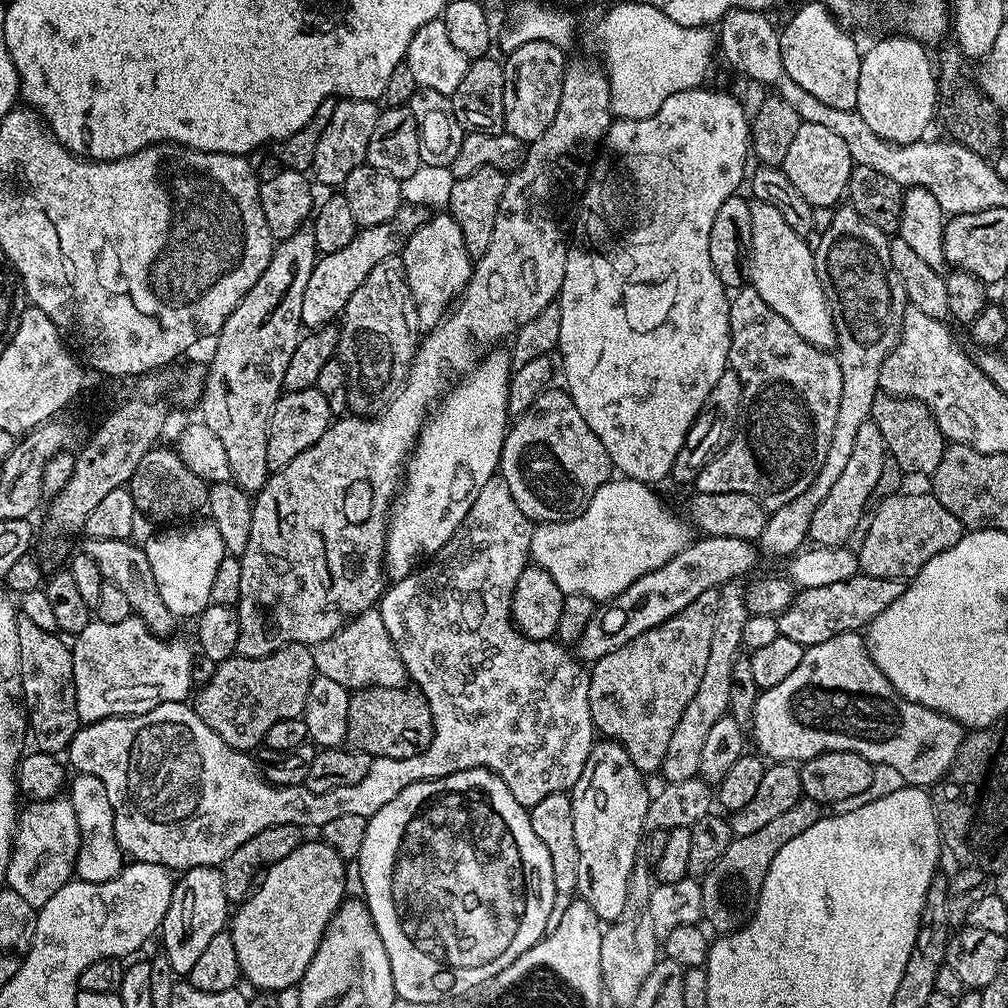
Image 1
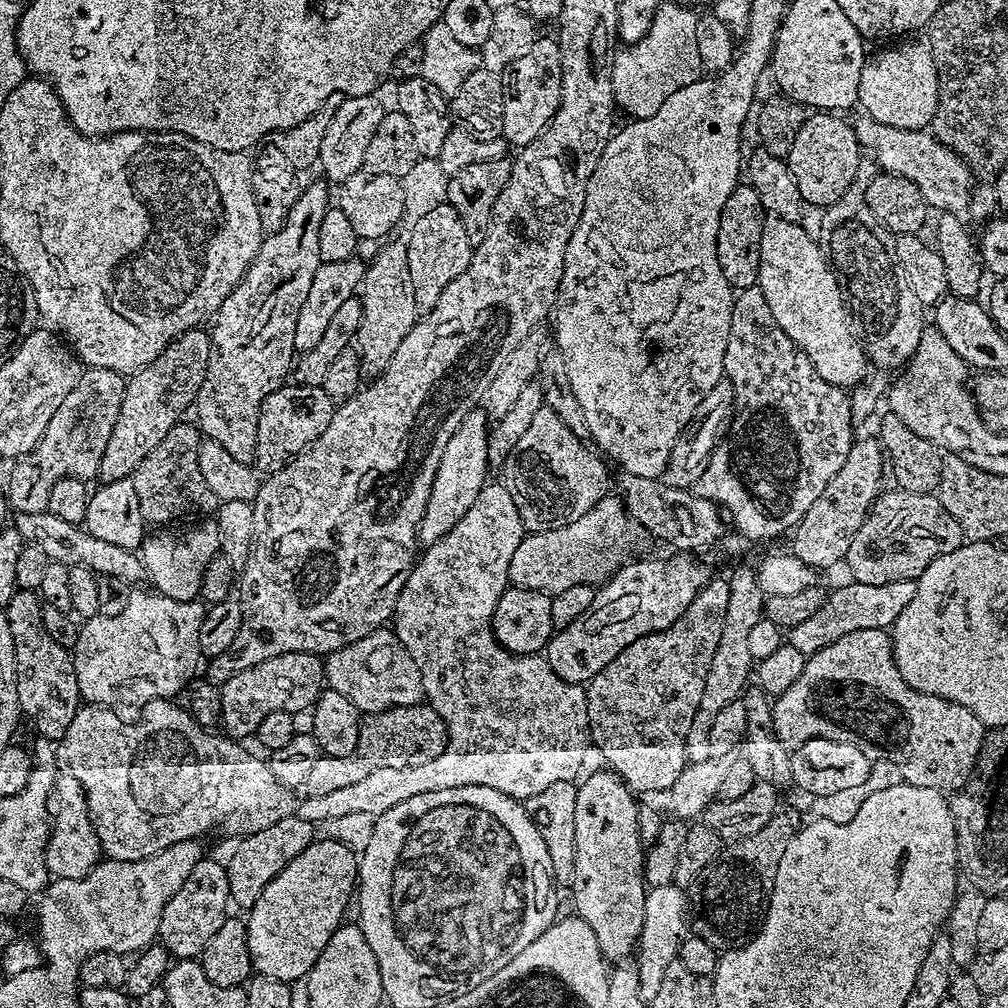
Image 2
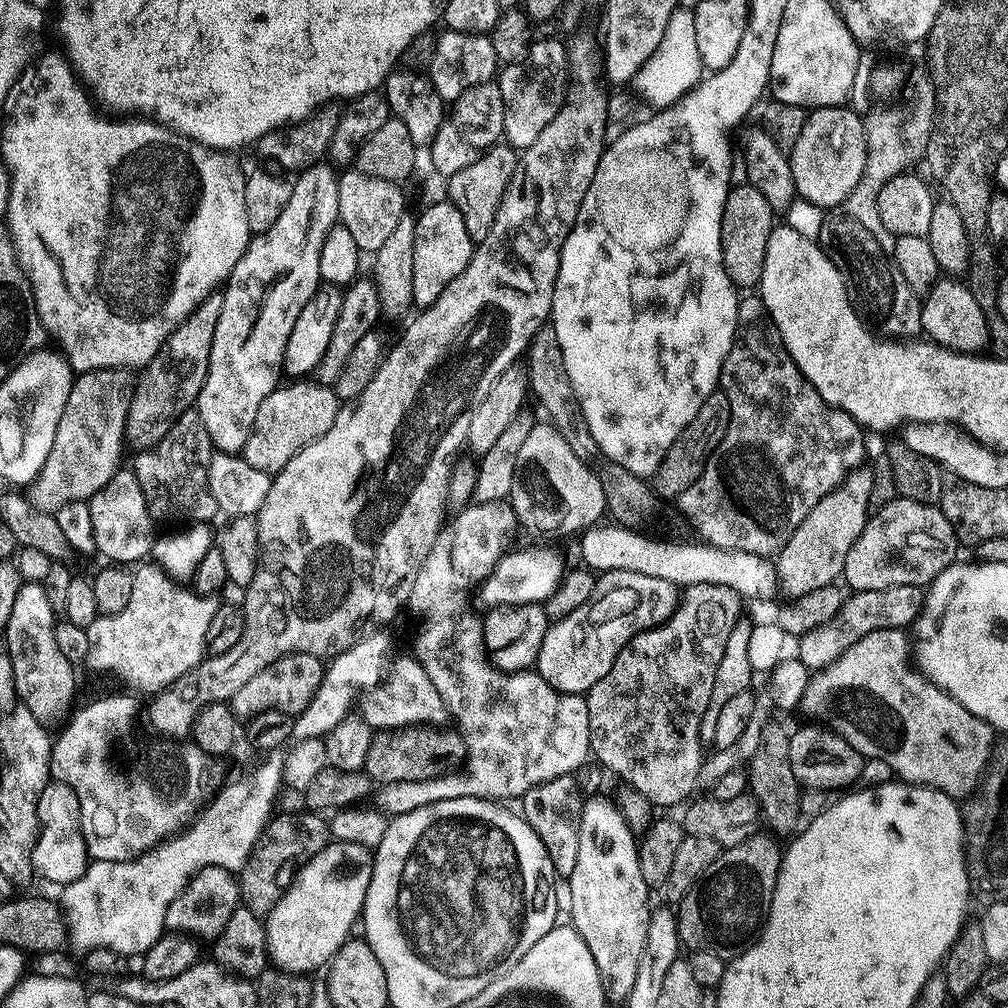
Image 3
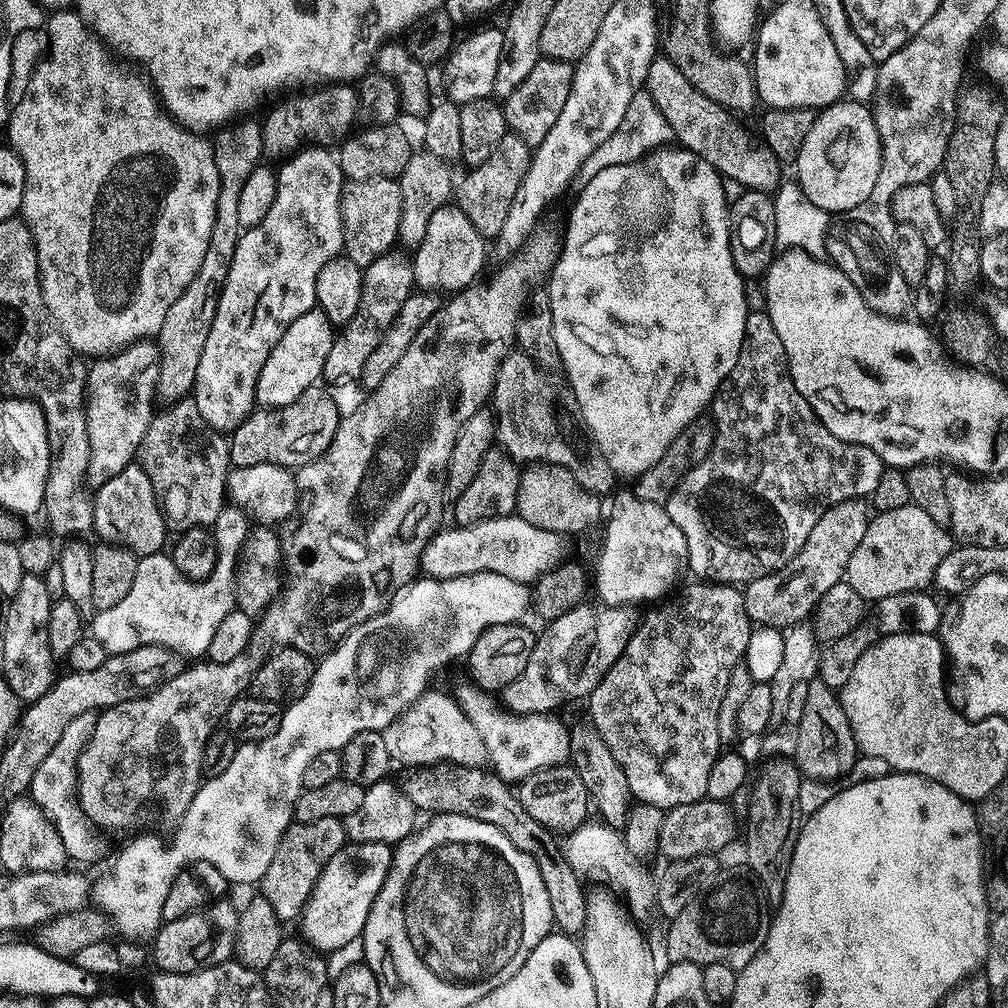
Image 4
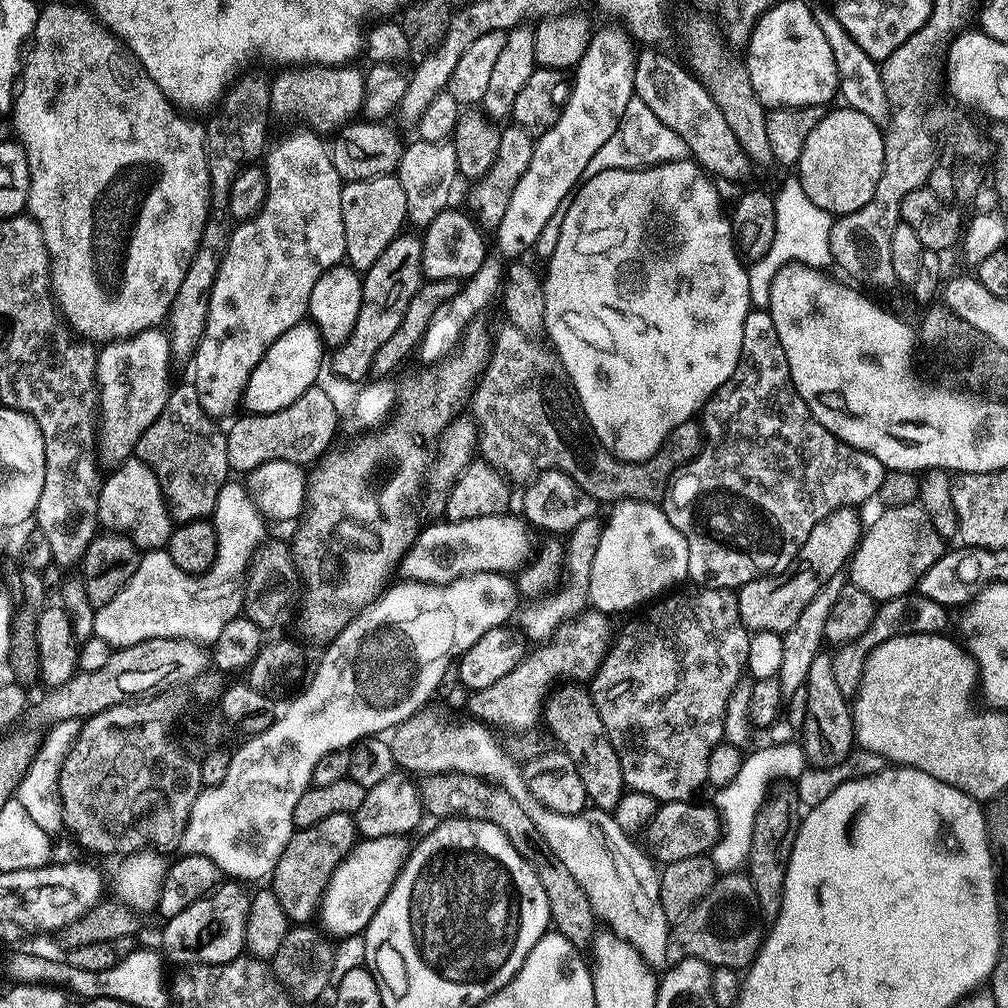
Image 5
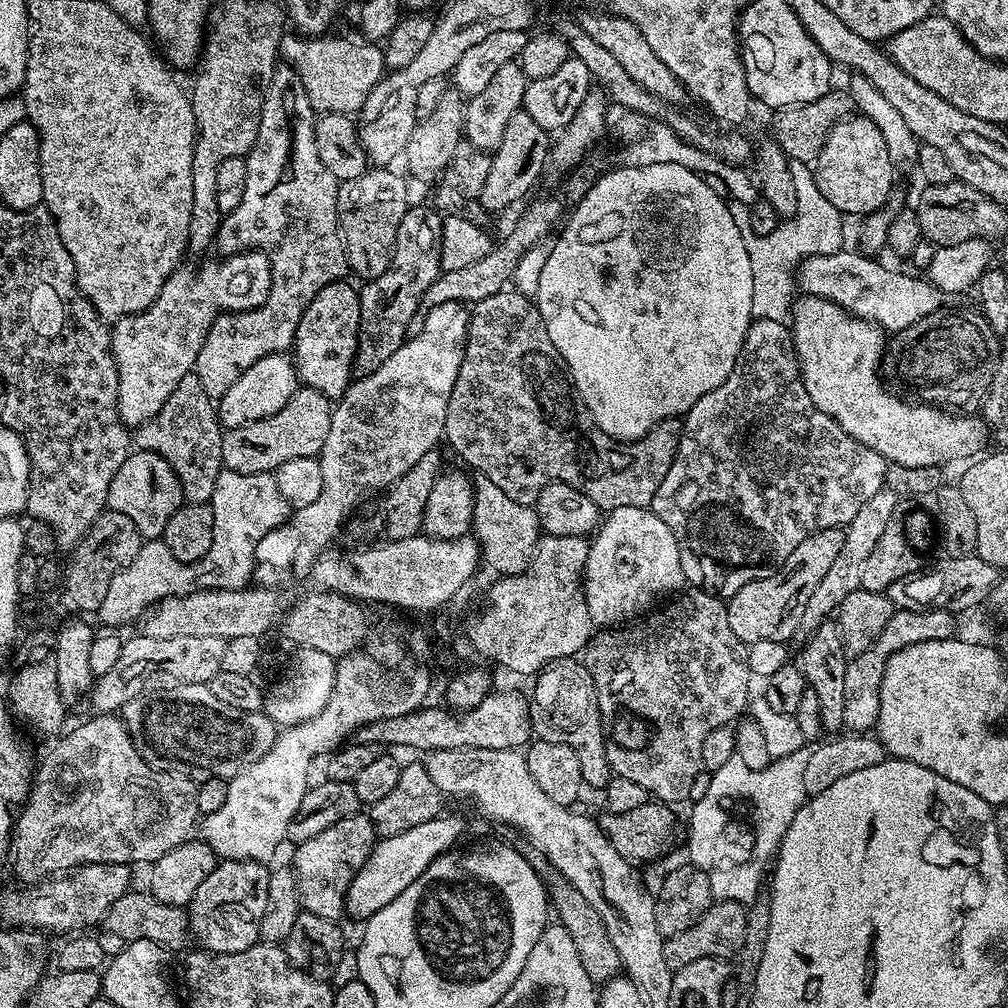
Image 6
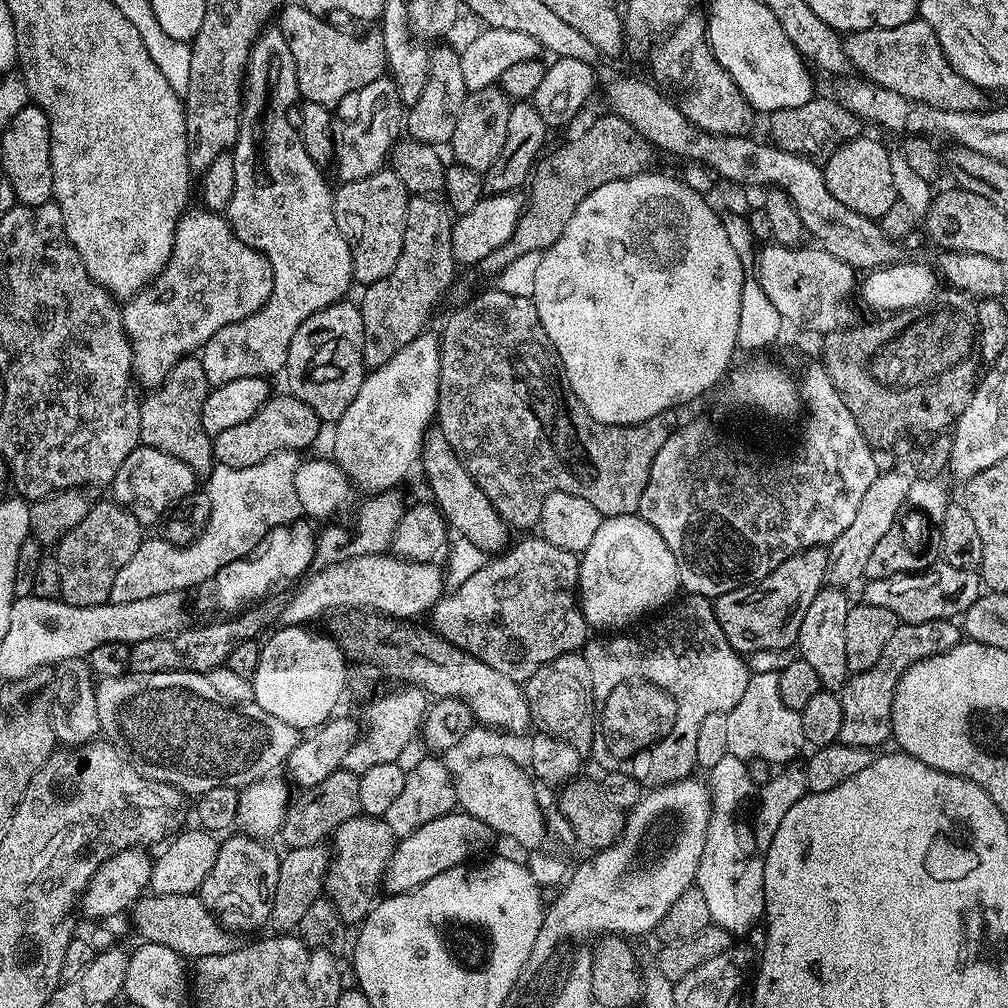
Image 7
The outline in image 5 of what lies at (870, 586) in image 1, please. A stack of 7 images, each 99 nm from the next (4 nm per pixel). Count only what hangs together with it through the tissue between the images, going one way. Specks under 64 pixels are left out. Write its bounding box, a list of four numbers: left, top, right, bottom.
[832,594,949,697]

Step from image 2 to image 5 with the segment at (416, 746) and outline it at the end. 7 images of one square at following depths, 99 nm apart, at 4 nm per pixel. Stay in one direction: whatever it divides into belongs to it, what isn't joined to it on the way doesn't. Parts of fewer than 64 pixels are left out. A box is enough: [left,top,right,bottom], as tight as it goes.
[419,772,598,950]

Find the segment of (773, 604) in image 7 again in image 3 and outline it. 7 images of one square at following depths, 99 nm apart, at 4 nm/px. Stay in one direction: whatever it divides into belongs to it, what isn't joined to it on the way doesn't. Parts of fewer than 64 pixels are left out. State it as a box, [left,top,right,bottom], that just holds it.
[774,466,871,600]

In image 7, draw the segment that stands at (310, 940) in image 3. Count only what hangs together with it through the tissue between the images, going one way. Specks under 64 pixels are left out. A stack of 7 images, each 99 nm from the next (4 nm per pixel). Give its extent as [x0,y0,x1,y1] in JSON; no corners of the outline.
[382,810,494,893]

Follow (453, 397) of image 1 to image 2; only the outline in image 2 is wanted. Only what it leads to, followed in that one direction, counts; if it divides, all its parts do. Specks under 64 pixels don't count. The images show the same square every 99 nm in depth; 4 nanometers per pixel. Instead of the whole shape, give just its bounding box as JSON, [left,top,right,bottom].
[418,410,489,546]

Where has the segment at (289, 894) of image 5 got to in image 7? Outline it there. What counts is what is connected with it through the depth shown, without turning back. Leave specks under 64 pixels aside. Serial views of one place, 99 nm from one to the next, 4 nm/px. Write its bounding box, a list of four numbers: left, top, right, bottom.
[324,814,398,926]

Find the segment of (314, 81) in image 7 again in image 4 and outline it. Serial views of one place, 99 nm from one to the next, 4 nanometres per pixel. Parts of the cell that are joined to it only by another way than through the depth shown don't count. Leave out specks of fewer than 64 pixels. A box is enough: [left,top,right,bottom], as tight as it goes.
[260,83,360,158]

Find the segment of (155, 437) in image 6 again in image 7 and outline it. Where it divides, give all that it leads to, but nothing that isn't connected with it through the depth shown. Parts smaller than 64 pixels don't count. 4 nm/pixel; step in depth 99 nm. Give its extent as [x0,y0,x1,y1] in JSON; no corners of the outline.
[140,354,214,478]

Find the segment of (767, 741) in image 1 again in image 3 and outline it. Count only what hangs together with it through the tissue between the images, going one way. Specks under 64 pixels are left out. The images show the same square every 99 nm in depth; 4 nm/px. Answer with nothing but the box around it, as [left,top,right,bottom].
[802,628,998,798]

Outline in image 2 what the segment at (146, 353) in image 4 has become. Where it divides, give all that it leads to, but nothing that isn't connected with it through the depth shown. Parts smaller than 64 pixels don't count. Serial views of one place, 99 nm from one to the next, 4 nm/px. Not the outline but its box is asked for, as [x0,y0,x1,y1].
[6,367,125,513]

